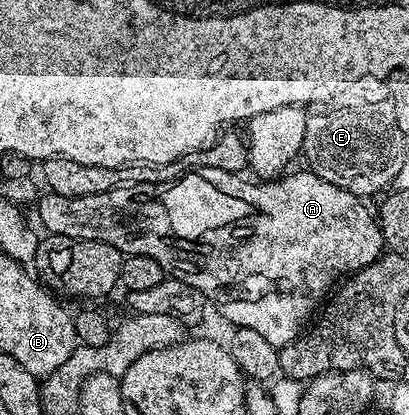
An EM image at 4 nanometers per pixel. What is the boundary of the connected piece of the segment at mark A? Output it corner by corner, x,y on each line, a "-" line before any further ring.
202,168
201,172
191,172
195,174
184,173
170,184
160,181
135,182
132,186
120,184
114,186
109,192
97,192
97,196
70,198
47,192
38,199
37,208
39,208
40,220
47,225
45,228
47,234
80,238
86,242
104,242
117,248
125,256
133,254
149,256
149,260
157,260
157,264
161,264
164,275
185,281
199,289
204,294
206,301
212,307
215,305
232,322
230,324
232,327
253,328
260,336
265,336
265,340
269,340
269,344
281,347
289,345
292,340
304,333
305,327
312,321
313,315
316,313
315,305
319,301
322,303
328,297
329,291
340,279
354,274
363,266
373,264
385,250
383,233
379,230
378,221
373,217
372,211
371,214
367,211
367,206
363,203
366,201
360,195
345,192
341,188
337,188
337,184
329,184
329,180
321,180
321,176
311,173
310,169
302,169
296,174
284,173
274,180
246,182
242,173
230,174
221,168

